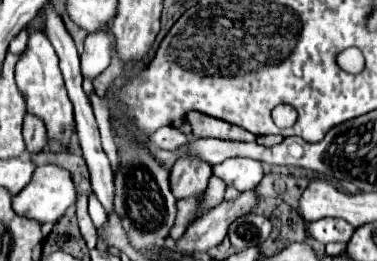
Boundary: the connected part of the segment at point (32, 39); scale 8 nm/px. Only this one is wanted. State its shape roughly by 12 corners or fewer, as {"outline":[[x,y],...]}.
{"outline":[[28,26],[16,84],[48,138],[72,142],[74,116],[58,56]]}

